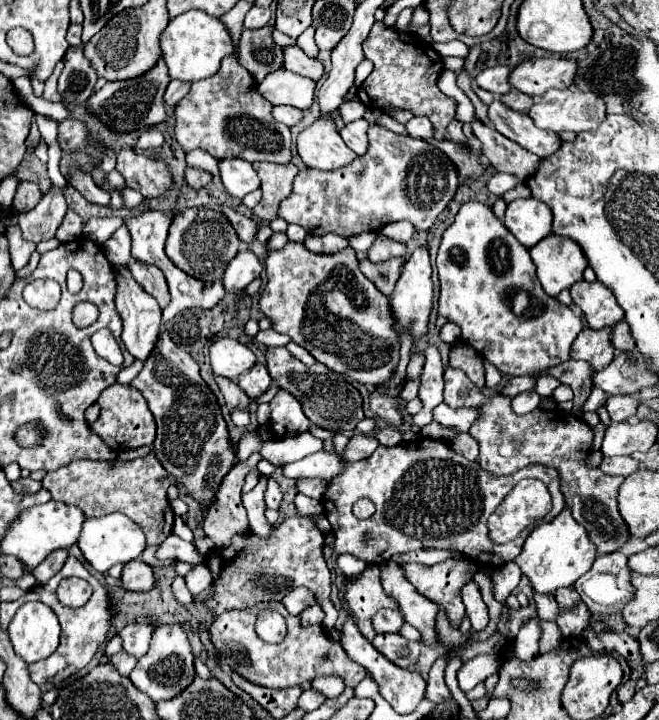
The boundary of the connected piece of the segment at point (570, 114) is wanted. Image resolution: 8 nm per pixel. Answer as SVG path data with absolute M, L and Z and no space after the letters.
M577 87L549 89L541 99L535 101L535 105L529 111L529 117L535 121L537 127L549 129L555 133L561 133L561 131L575 131L575 133L593 131L603 123L605 115L607 115L605 101L593 93L581 93Z

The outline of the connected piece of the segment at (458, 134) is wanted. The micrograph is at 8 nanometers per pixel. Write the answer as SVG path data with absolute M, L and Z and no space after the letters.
M453 120L447 127L449 135L453 141L460 145L468 145L467 138L463 133L463 123Z

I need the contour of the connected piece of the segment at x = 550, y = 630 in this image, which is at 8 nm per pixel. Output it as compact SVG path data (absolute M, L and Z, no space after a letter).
M539 619L539 627L541 627L541 637L539 637L539 651L545 653L545 651L551 651L559 645L561 641L561 631L559 627L553 623L553 621L545 621L545 619Z

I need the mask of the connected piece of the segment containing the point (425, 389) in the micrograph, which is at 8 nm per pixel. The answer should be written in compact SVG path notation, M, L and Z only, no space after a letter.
M435 345L427 347L425 351L425 367L421 375L421 387L419 387L419 399L423 403L423 409L413 415L413 421L417 427L423 427L433 421L433 409L443 403L443 365L441 357Z

